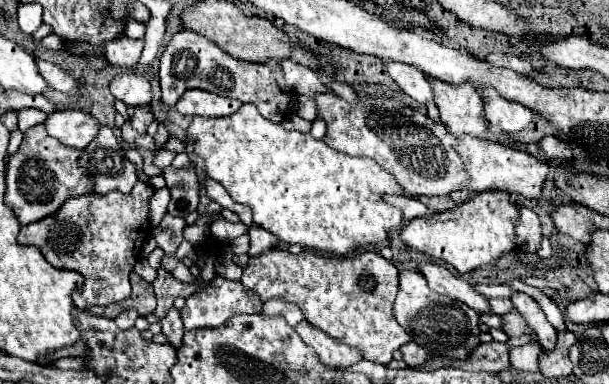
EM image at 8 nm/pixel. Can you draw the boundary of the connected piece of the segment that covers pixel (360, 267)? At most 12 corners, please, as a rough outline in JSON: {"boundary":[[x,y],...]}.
{"boundary":[[273,247],[241,281],[387,365],[409,341],[397,267],[375,251]]}

